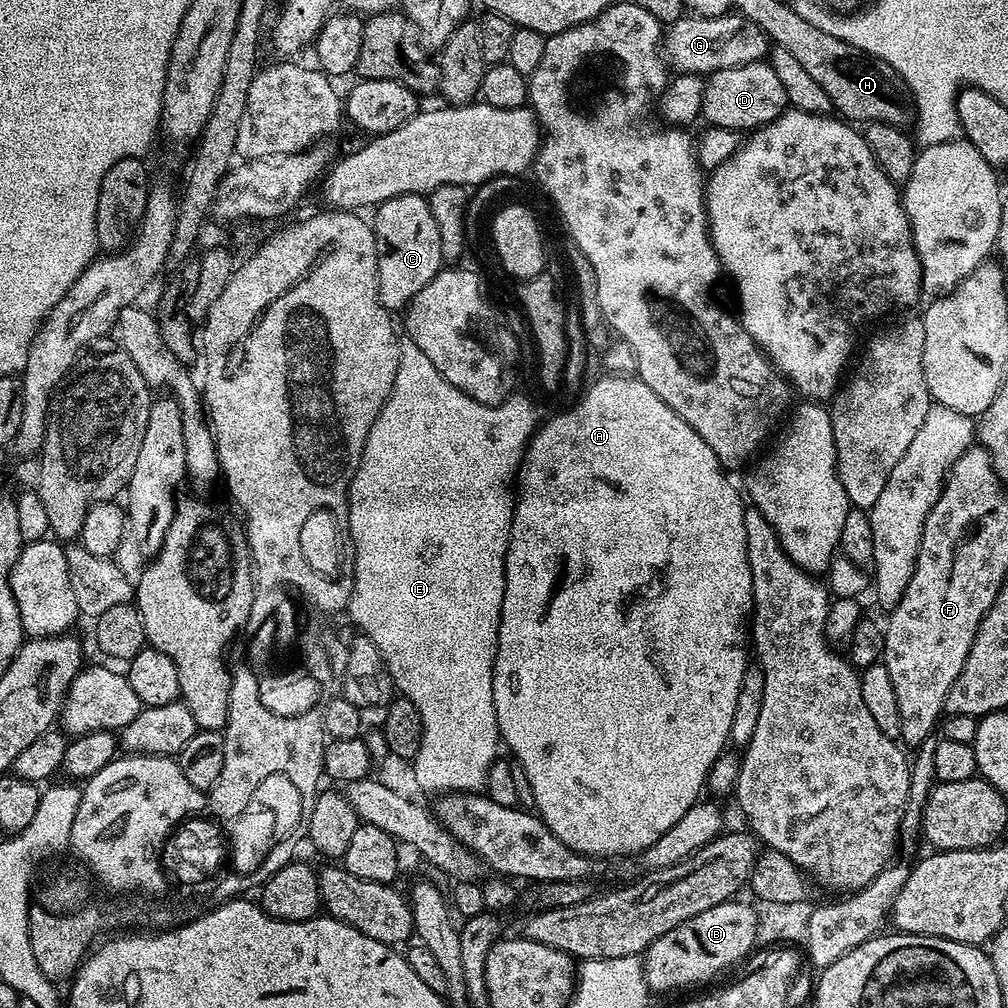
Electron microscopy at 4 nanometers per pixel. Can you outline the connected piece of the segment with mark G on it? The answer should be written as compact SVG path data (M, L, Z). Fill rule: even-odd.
M685 14L667 29L662 48L666 53L667 63L677 73L711 74L734 66L761 63L769 55L770 41L754 21L739 14L718 17Z

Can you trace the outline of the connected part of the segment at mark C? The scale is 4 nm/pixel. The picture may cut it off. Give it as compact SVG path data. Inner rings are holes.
M423 195L395 196L382 202L375 209L376 220L371 221L372 233L376 239L378 250L378 294L380 301L389 310L407 309L408 303L416 297L418 290L426 286L445 267L446 261L442 254L442 238L438 238L438 226L434 222L434 214L430 214L430 206Z

